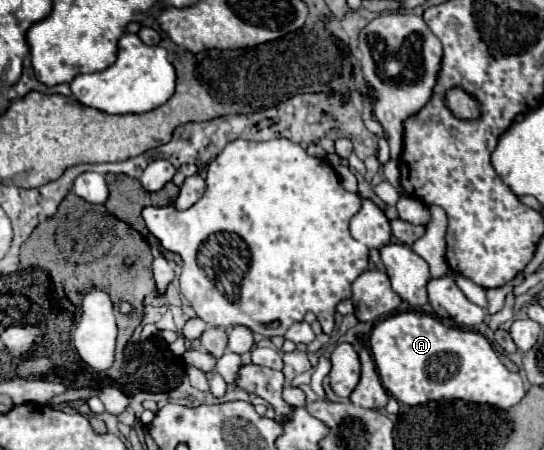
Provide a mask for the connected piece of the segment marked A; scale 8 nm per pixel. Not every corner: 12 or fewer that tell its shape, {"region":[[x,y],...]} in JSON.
{"region":[[421,311],[382,319],[369,347],[406,405],[510,409],[522,377],[484,335]]}

